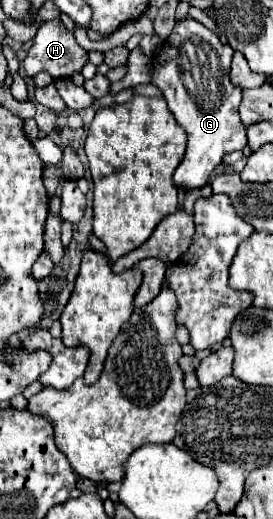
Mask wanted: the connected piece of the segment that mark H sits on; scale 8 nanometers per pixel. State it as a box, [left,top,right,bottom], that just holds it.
[24,19,88,79]

